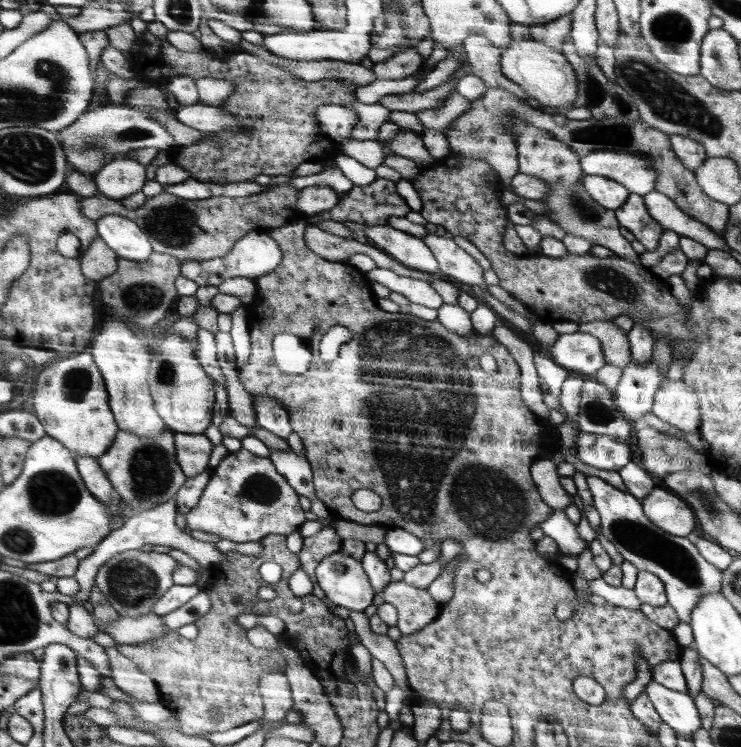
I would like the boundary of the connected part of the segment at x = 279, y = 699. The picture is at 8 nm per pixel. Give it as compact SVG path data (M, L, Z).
M273 672L262 676L259 693L263 700L264 724L280 724L288 710L293 707L291 688L285 674Z

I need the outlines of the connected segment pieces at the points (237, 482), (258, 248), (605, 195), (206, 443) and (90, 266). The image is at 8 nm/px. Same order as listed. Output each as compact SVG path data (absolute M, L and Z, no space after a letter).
M242 447L236 452L228 452L220 464L212 469L211 474L199 503L186 513L187 526L192 530L211 532L234 542L254 542L269 535L288 535L294 530L299 530L301 524L307 521L298 502L300 495L289 485L285 475L276 469L275 463L269 457L252 454Z
M250 231L246 236L237 240L230 253L224 257L180 262L181 274L197 282L199 286L218 286L229 278L236 277L254 280L256 277L268 274L278 267L283 256L278 245L270 235L266 234L266 231Z
M586 175L583 177L583 184L596 203L601 203L610 210L620 209L630 194L629 188L602 176Z
M175 432L174 446L177 447L177 459L188 478L206 470L212 452L212 443L203 433Z
M100 236L92 242L89 250L80 258L81 270L93 281L101 281L116 272L120 256Z

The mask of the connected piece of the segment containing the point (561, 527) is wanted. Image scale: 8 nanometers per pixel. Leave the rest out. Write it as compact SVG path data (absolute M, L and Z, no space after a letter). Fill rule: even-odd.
M556 508L554 514L551 514L537 527L540 528L544 535L550 536L558 544L559 552L556 558L560 558L562 555L570 555L577 558L588 547L578 535L578 531L576 531L577 525L568 520L565 511Z

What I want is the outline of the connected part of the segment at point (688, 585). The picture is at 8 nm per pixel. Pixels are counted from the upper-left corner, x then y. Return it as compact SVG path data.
M596 474L585 476L585 479L600 517L601 533L606 540L638 570L647 570L658 576L665 586L667 604L674 608L680 622L690 624L702 598L706 598L706 594L722 592L723 571L708 562L687 537L670 534L650 522L641 499L614 488Z

